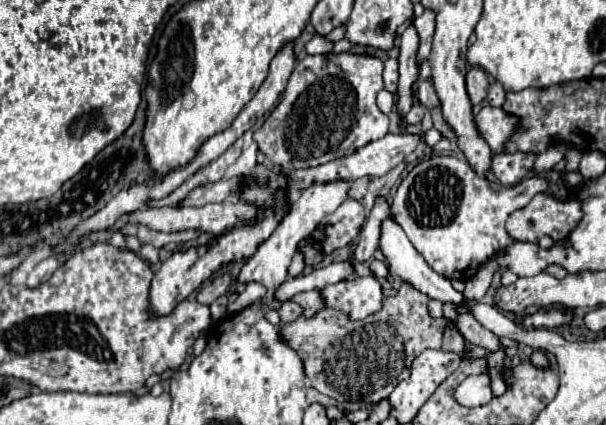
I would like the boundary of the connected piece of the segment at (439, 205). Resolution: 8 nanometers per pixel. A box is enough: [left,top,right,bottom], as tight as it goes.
[391,156,549,282]

